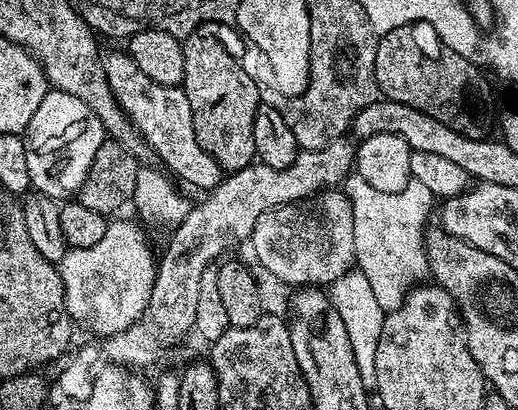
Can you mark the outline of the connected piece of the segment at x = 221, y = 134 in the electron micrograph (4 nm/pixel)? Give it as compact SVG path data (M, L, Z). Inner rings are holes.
M215 24L199 25L188 37L183 38L184 58L186 59L186 75L182 86L186 99L190 103L190 115L194 135L206 151L220 164L221 170L229 174L236 173L256 161L254 147L254 115L262 103L262 89L256 86L256 81L236 62L236 57L215 37L218 32Z

